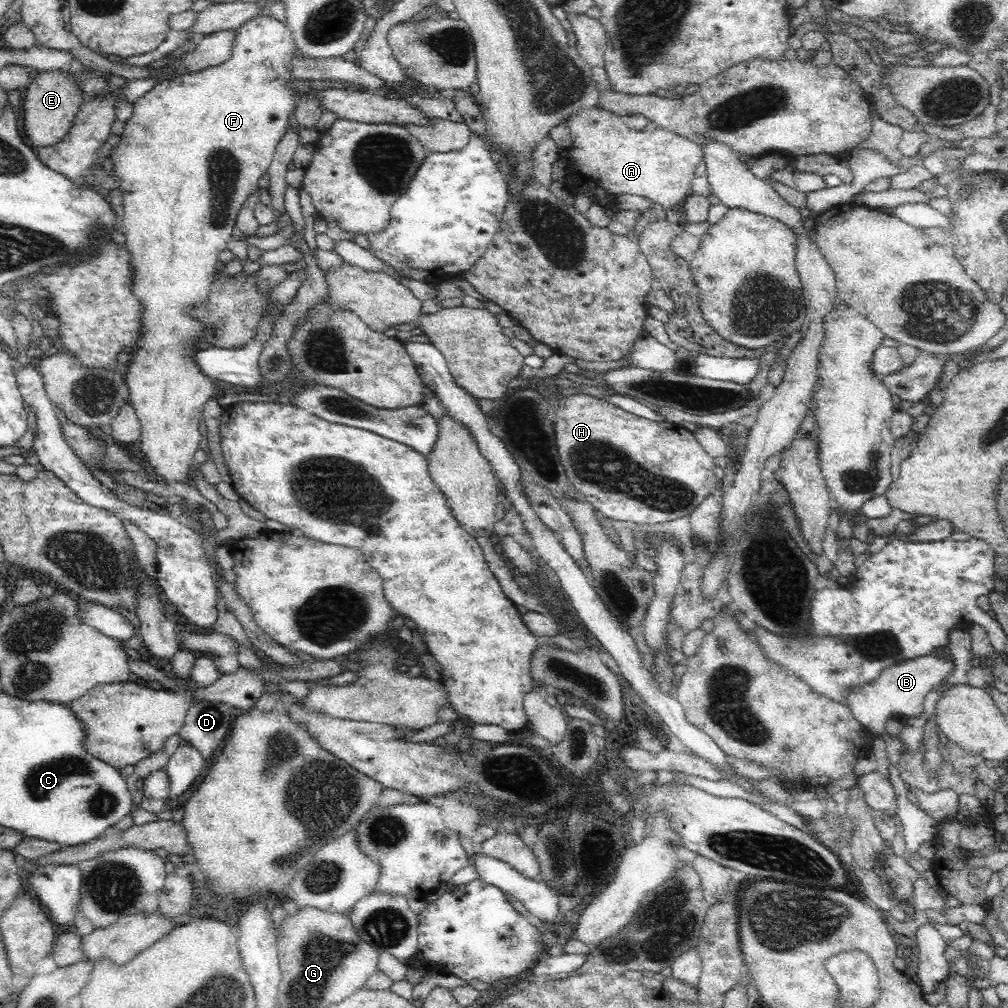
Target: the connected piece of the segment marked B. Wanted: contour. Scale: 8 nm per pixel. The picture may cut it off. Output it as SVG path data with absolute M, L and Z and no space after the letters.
M935 654L918 655L884 667L870 682L845 688L841 698L859 726L878 737L886 732L885 723L889 718L895 715L909 718L921 714L924 710L923 700L926 694L942 682L950 670L952 665L944 659L939 659Z

